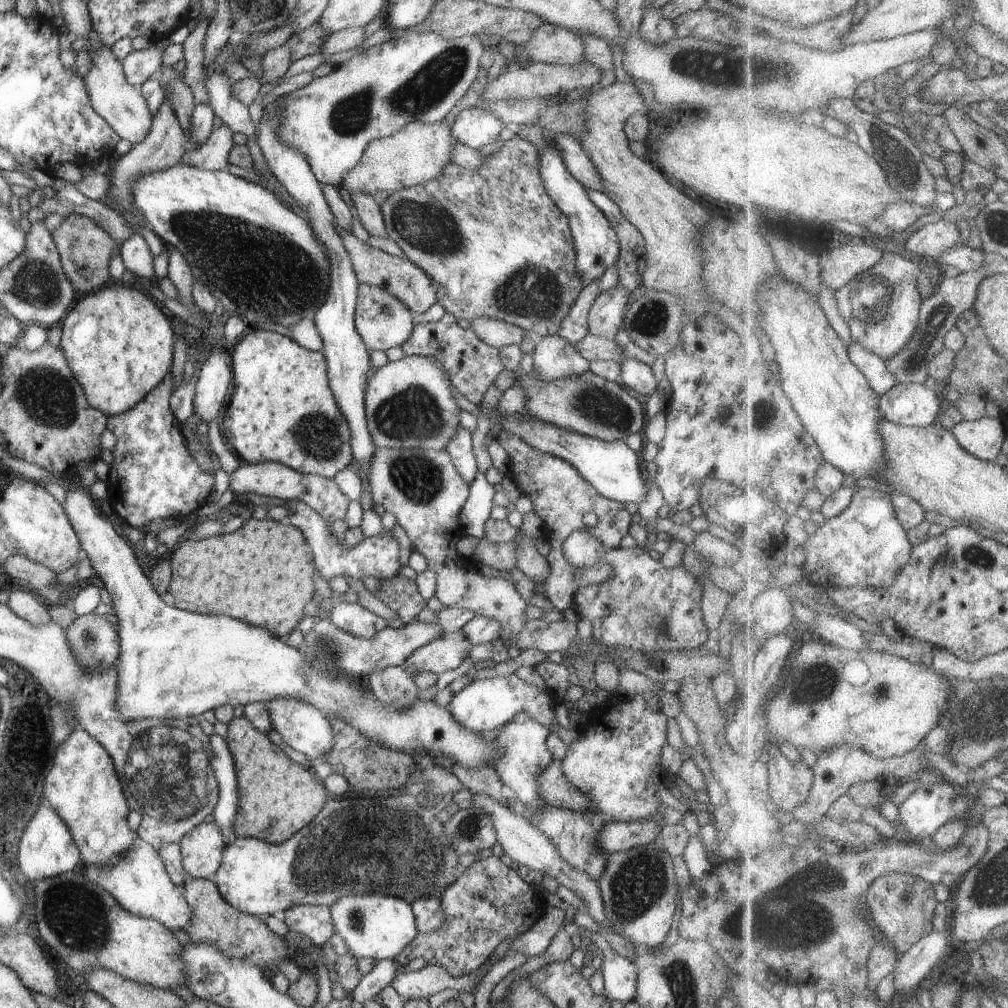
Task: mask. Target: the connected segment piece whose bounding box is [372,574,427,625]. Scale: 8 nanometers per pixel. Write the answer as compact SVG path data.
M398 574L392 578L380 578L378 581L381 587L372 594L394 610L404 625L427 607L427 600L418 592L418 586L412 579Z

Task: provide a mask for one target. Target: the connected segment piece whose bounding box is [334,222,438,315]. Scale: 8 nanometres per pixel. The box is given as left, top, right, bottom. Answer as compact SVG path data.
M336 222L334 228L338 230L338 234L342 236L342 242L350 254L350 260L356 273L358 282L362 284L370 284L376 288L382 288L386 292L390 292L392 296L396 296L413 315L422 314L431 308L438 301L436 298L436 286L432 279L421 268L412 264L410 260L396 257L386 253L375 247L367 245L358 239L351 232L344 232Z

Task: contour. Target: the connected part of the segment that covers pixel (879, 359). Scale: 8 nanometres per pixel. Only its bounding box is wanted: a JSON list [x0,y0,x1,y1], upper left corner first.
[849,338,899,396]

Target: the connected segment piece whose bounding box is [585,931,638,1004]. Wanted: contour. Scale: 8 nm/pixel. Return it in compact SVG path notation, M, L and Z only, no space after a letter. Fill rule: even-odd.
M589 932L586 941L591 940L592 948L598 950L602 958L602 966L598 972L602 973L605 984L605 996L622 1003L632 1002L636 998L638 986L638 970L628 958L618 956L604 938L603 932Z

